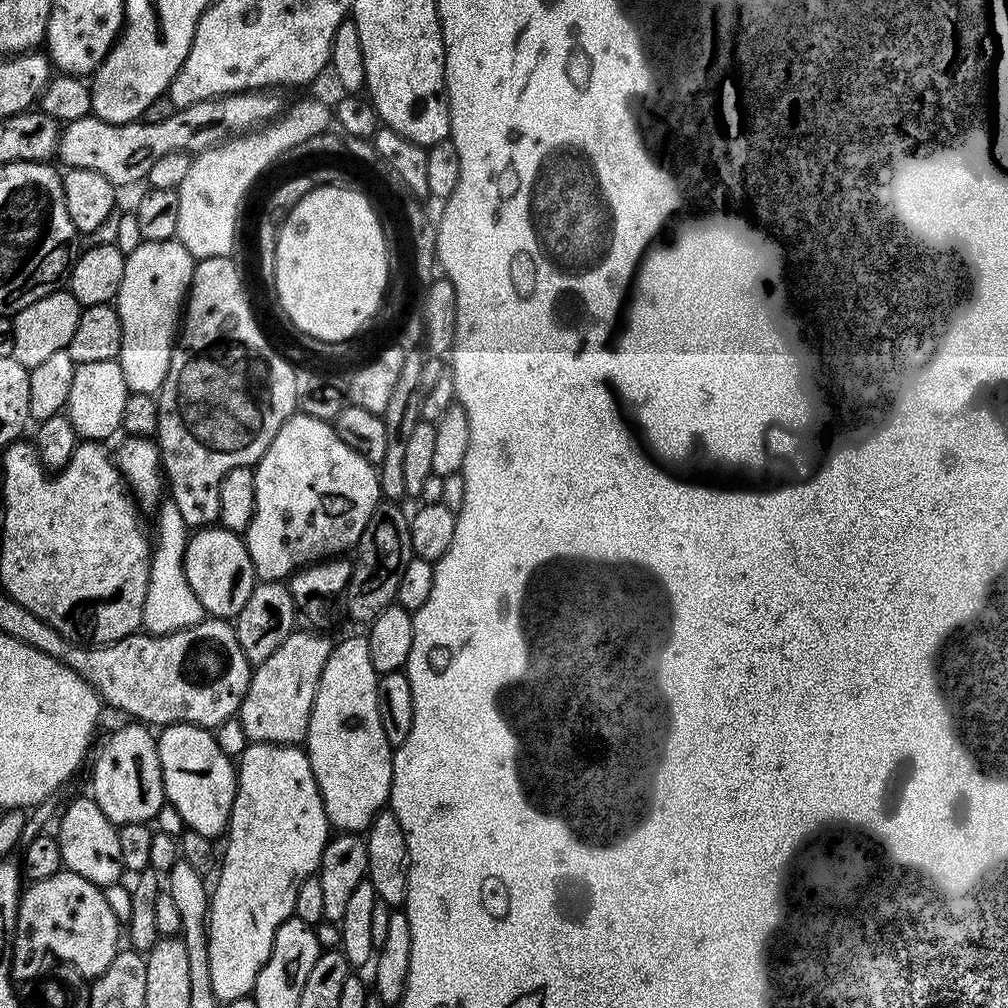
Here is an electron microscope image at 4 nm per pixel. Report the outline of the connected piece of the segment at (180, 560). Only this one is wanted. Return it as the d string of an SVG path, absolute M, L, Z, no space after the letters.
M170 498L159 505L159 528L154 532L152 549L152 569L148 575L146 602L142 606L142 628L145 633L168 636L184 628L192 628L205 619L206 613L202 602L191 590L184 569L184 555L190 537L190 530L182 518L178 506Z

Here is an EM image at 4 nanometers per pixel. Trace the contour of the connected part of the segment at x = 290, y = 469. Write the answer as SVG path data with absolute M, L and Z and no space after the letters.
M293 414L282 430L278 430L263 458L254 465L254 514L242 537L257 577L261 581L283 581L310 564L339 557L347 553L344 552L347 548L355 549L362 530L366 530L366 522L370 522L376 505L382 500L380 480L372 468L375 468L373 461L357 452L329 421Z

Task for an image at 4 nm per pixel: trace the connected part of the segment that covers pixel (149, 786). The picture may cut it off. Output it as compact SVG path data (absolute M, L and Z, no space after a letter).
M124 722L105 742L92 768L91 799L117 826L130 823L145 824L155 821L166 806L163 774L159 764L159 748L153 729L143 722Z

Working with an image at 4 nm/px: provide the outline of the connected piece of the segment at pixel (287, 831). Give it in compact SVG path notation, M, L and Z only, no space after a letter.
M249 743L244 755L239 757L238 775L239 788L226 829L228 845L222 848L222 863L215 877L216 888L214 884L210 892L208 910L210 982L217 1000L221 1002L237 1000L255 989L256 976L262 966L266 966L272 953L278 926L282 926L282 922L294 913L298 886L302 886L306 878L317 875L324 848L330 841L330 825L322 794L303 747Z

